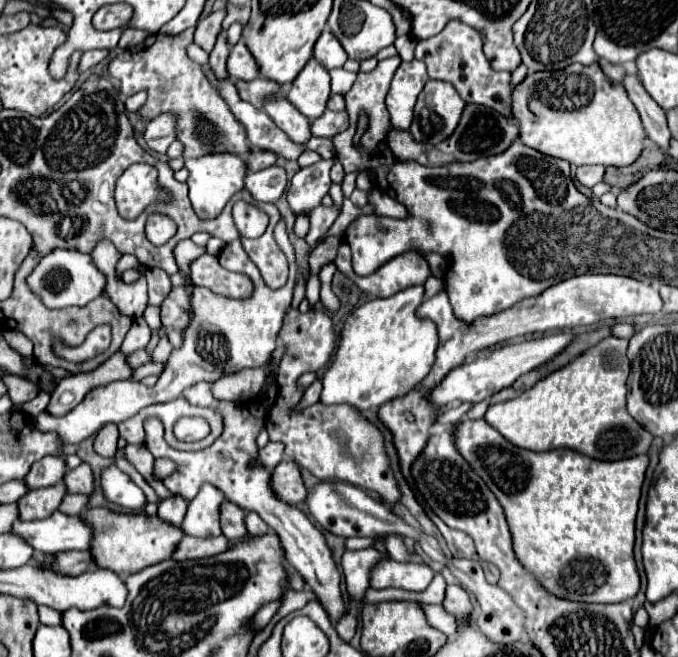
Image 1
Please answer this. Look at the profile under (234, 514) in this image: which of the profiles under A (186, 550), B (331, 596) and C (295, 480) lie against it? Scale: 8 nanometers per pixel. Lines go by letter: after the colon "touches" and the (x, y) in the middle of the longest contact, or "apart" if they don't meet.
A: touches (226, 537)
B: touches (236, 505)
C: apart

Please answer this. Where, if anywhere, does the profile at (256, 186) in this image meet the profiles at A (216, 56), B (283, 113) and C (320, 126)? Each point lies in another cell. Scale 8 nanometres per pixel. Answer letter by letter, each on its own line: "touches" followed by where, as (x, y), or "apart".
A: apart
B: apart
C: apart

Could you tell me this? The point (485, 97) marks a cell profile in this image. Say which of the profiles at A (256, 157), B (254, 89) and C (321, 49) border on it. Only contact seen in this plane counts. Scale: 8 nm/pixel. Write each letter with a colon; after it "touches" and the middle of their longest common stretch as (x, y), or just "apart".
A: apart
B: apart
C: apart

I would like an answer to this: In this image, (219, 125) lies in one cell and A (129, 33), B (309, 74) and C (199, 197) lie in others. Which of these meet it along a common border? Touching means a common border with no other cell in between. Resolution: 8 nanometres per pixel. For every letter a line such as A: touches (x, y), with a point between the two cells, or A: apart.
A: touches (134, 44)
B: apart
C: touches (215, 153)

